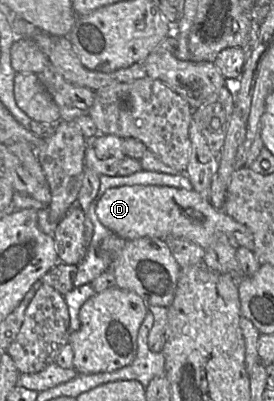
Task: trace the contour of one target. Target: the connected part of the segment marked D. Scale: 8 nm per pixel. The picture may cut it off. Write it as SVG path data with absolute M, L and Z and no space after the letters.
M123 185L107 189L97 200L94 212L106 228L125 240L141 237L183 237L204 250L220 236L226 235L237 247L253 249L253 235L243 224L236 222L223 210L215 209L194 189L155 185Z

